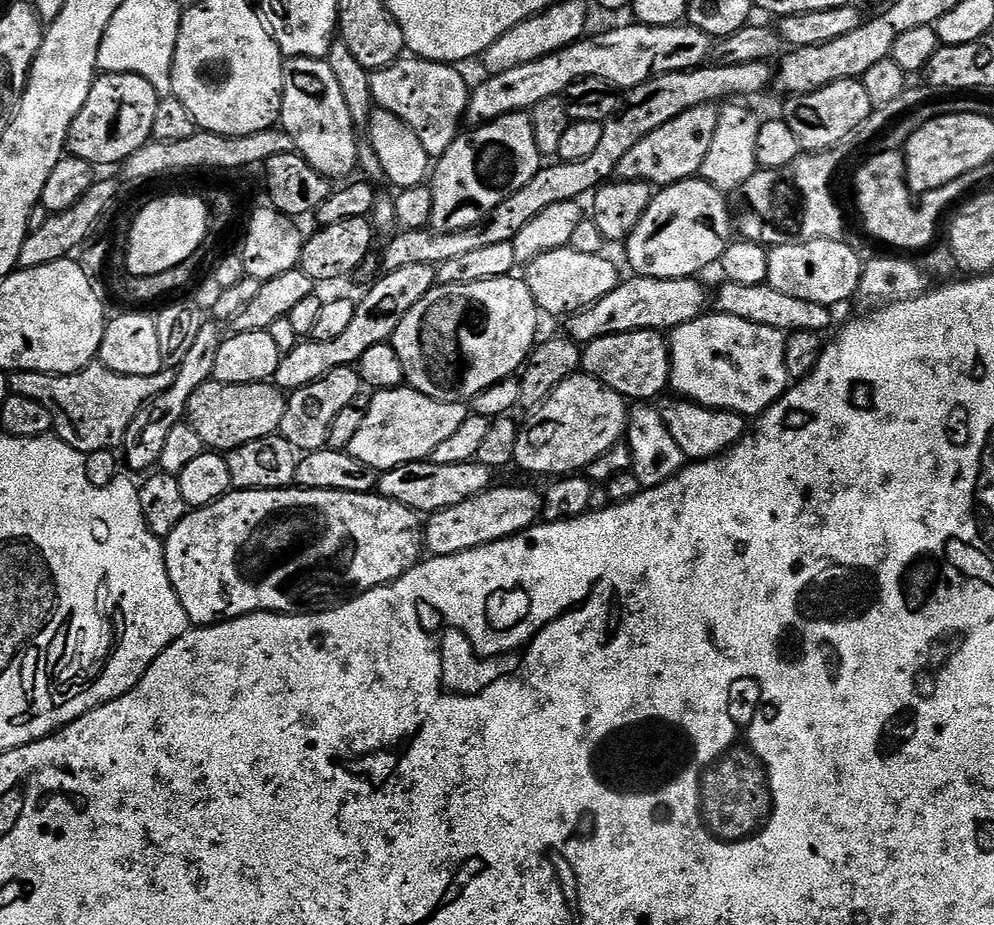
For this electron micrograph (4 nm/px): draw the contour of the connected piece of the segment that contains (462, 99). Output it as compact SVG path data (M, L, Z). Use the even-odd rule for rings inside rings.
M401 58L389 68L377 68L371 73L372 98L377 108L390 110L406 126L418 134L422 146L426 146L429 158L439 158L461 135L468 111L470 84L464 81L459 67L439 64L437 60Z

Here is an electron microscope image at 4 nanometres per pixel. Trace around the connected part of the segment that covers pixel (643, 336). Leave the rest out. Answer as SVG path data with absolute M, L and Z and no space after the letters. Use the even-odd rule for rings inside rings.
M638 330L598 338L583 345L582 368L587 375L601 380L610 390L614 390L629 402L655 401L665 395L672 379L672 349L669 337L662 332Z

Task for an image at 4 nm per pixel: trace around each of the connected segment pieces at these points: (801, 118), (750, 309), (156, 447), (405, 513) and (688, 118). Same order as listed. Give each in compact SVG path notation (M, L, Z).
M863 79L834 82L805 96L788 96L785 101L782 118L786 126L794 130L805 153L824 152L828 148L843 145L846 134L858 127L874 107L870 102L870 94L866 94Z
M738 282L721 283L721 288L714 292L714 308L717 313L742 318L746 322L754 322L758 326L770 326L774 330L791 334L794 332L827 333L832 324L833 309L818 302L802 302L802 298L794 298L791 294L782 294L774 290L768 283L758 286L738 286Z
M206 322L202 330L198 330L198 338L194 341L194 347L188 351L186 358L182 358L180 367L175 369L174 386L170 386L170 390L158 394L150 403L145 404L143 410L134 418L134 422L130 422L130 430L126 430L126 438L122 445L122 460L129 473L137 474L136 472L144 471L147 473L159 465L166 437L170 435L170 430L174 430L176 424L185 419L190 394L194 394L198 386L212 379L214 362L218 359L222 339L220 328L219 323Z
M289 486L249 492L233 490L210 506L189 511L164 540L164 557L166 570L170 574L170 582L186 610L189 621L196 626L207 626L220 624L223 620L233 620L239 616L249 616L255 612L278 612L285 616L298 616L317 610L337 608L338 605L353 600L362 592L369 592L371 588L380 588L383 584L394 582L399 576L406 574L415 564L420 563L425 548L426 528L422 523L421 513L412 508L370 492L354 494L338 490L310 490L299 486Z
M716 104L694 106L694 110L678 114L678 118L666 122L666 126L658 126L654 134L646 134L634 150L629 150L622 162L618 162L616 176L630 182L641 180L653 186L667 186L693 179L699 173L702 162L706 162L706 154L710 154L710 142L714 142L719 117Z

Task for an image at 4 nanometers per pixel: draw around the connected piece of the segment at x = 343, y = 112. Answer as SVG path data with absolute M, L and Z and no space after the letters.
M294 56L284 61L284 93L279 127L294 142L301 158L323 176L348 176L358 168L358 130L352 124L350 110L342 98L338 78L334 78L327 59Z

